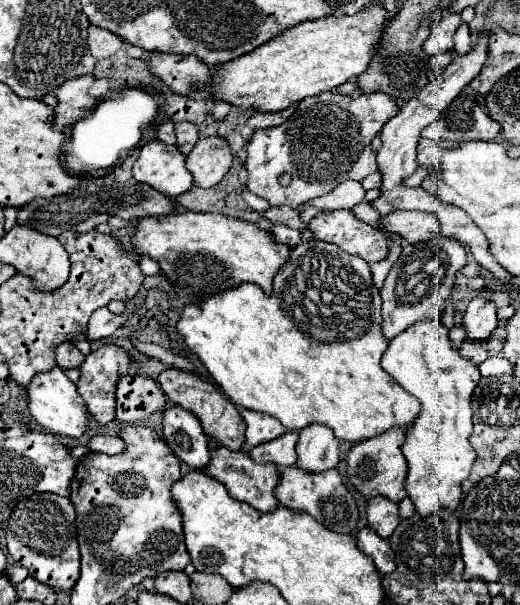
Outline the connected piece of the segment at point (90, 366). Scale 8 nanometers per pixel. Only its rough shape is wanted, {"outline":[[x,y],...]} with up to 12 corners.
{"outline":[[103,345],[81,363],[79,395],[89,415],[115,419],[115,385],[131,355]]}

